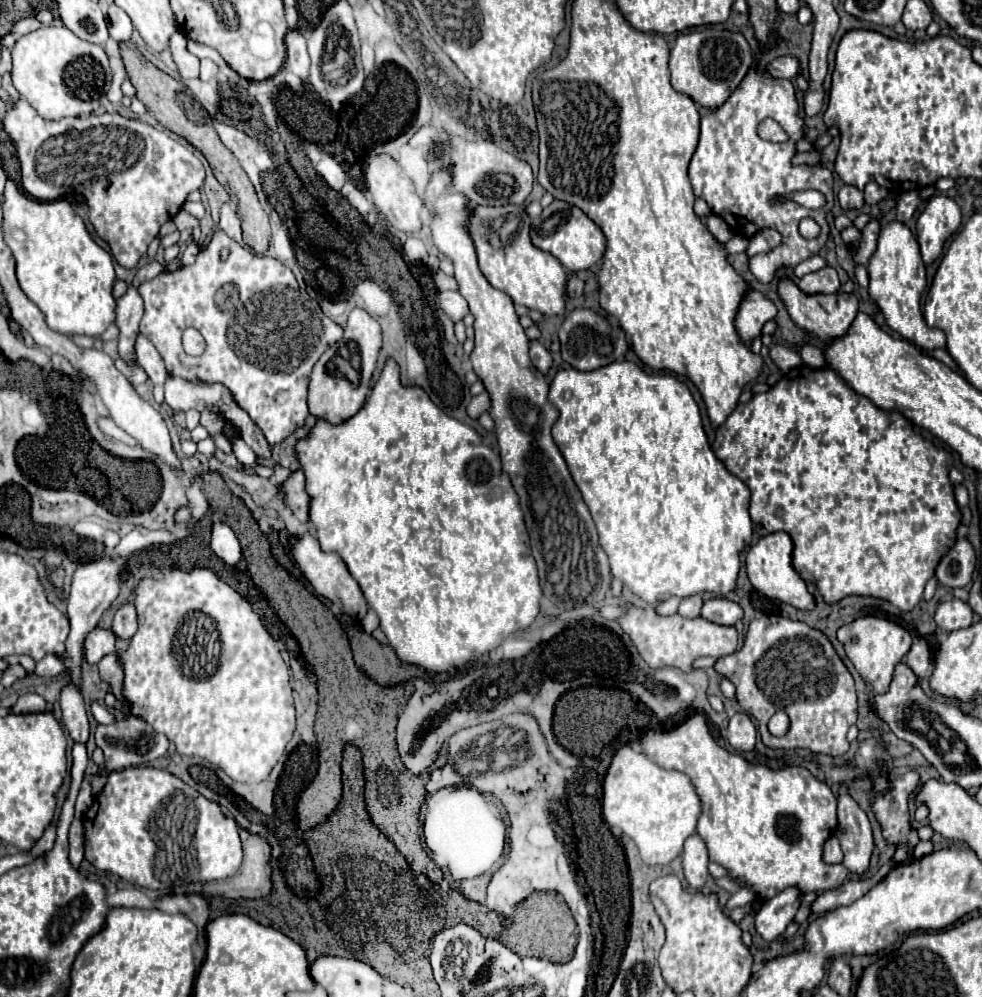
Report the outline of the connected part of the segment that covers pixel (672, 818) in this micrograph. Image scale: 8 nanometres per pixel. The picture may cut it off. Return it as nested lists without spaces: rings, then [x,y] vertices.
[[[635,742],[624,744],[613,756],[603,782],[603,818],[620,842],[627,836],[637,844],[645,864],[669,864],[681,856],[685,840],[695,834],[701,800],[689,776],[657,766],[636,747]]]

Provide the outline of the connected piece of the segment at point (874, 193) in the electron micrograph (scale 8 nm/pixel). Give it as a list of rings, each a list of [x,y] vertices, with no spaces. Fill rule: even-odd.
[[[869,182],[869,184],[865,186],[865,202],[867,202],[867,204],[877,204],[877,202],[881,202],[885,196],[887,196],[887,190],[881,188],[879,184]]]

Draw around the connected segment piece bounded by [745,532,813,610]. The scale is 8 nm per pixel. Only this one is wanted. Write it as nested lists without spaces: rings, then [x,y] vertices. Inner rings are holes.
[[[785,532],[767,534],[755,546],[751,546],[751,550],[747,554],[747,560],[745,560],[747,576],[753,584],[753,588],[759,590],[761,594],[765,594],[767,598],[787,602],[799,610],[811,610],[813,608],[813,596],[807,592],[803,578],[795,572],[795,568],[791,564],[791,552],[793,552],[793,542]]]

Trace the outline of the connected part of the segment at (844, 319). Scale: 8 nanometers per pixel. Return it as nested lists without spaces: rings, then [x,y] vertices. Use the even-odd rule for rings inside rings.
[[[787,278],[783,282],[779,282],[779,296],[783,298],[791,320],[805,332],[815,334],[819,340],[823,340],[825,344],[831,344],[833,340],[845,336],[845,332],[849,330],[849,324],[853,324],[857,312],[859,312],[859,302],[853,294],[815,294],[815,296],[807,296],[803,294],[793,278]]]

